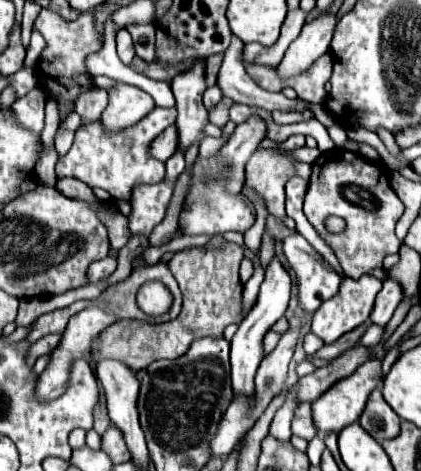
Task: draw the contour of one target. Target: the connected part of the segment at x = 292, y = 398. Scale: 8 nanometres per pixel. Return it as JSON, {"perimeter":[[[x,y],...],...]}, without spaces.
{"perimeter":[[[296,386],[290,388],[290,394],[284,402],[284,406],[276,412],[272,424],[270,424],[270,436],[284,442],[284,440],[290,440],[292,432],[290,432],[290,420],[292,420],[292,414],[296,410]]]}

